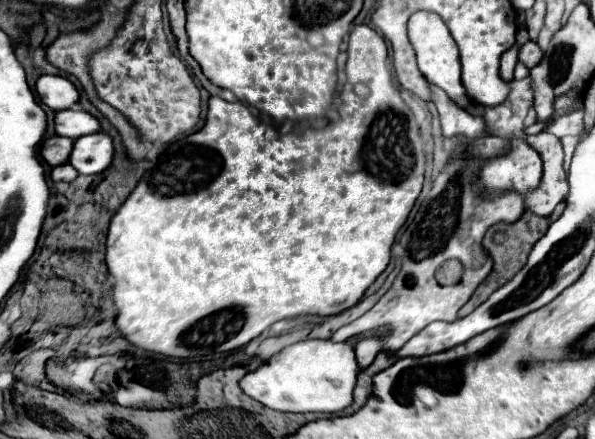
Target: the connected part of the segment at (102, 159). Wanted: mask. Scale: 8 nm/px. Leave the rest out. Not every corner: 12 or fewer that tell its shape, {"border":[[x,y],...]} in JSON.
{"border":[[100,131],[78,137],[68,163],[80,175],[112,163],[112,139]]}

